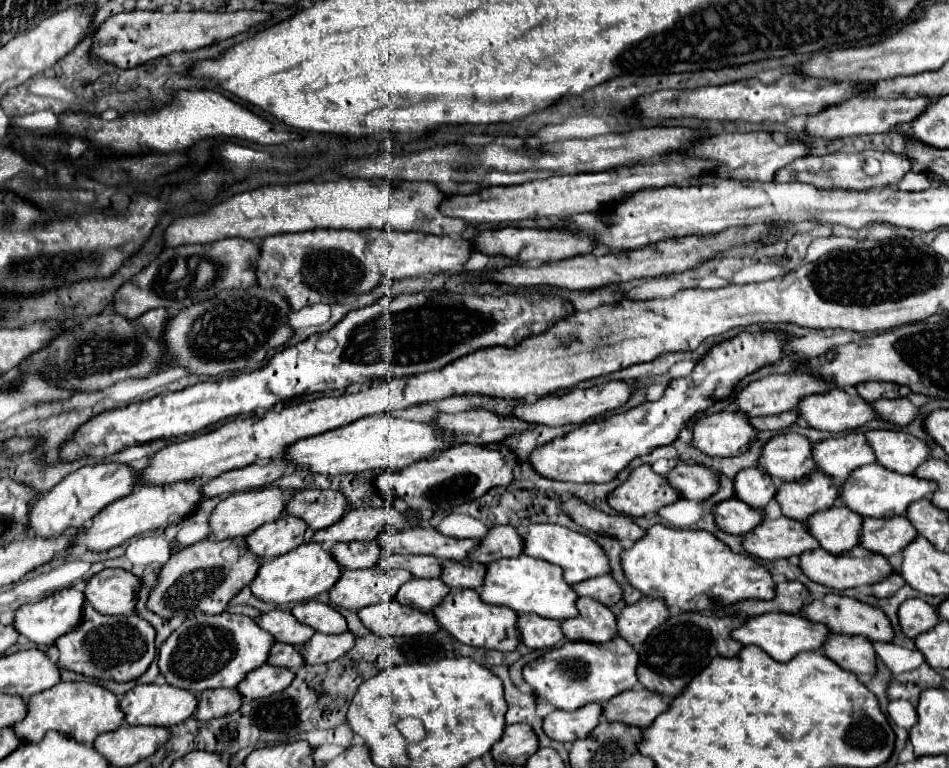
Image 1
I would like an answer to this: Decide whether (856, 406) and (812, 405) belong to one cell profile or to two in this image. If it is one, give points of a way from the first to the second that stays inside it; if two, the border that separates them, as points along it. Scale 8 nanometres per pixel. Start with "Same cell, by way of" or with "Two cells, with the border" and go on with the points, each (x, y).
Same cell, by way of (853, 415), (828, 421)

